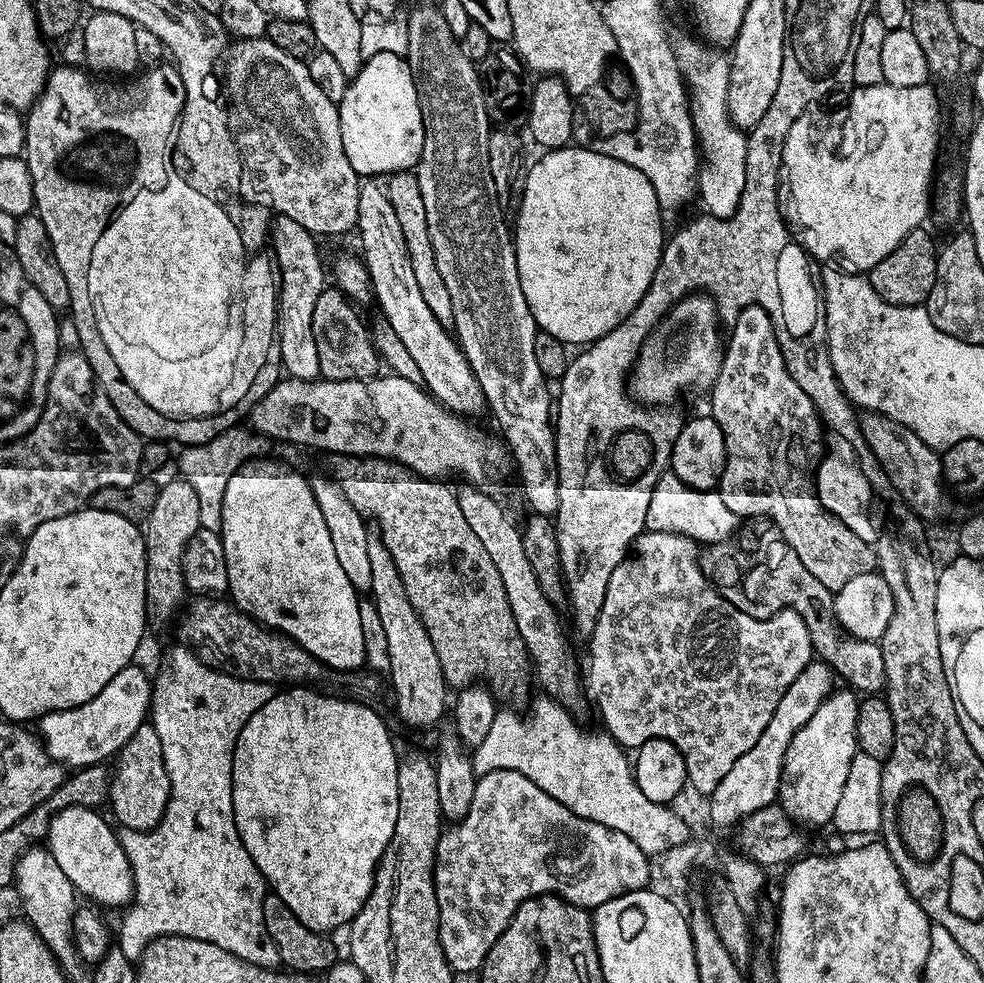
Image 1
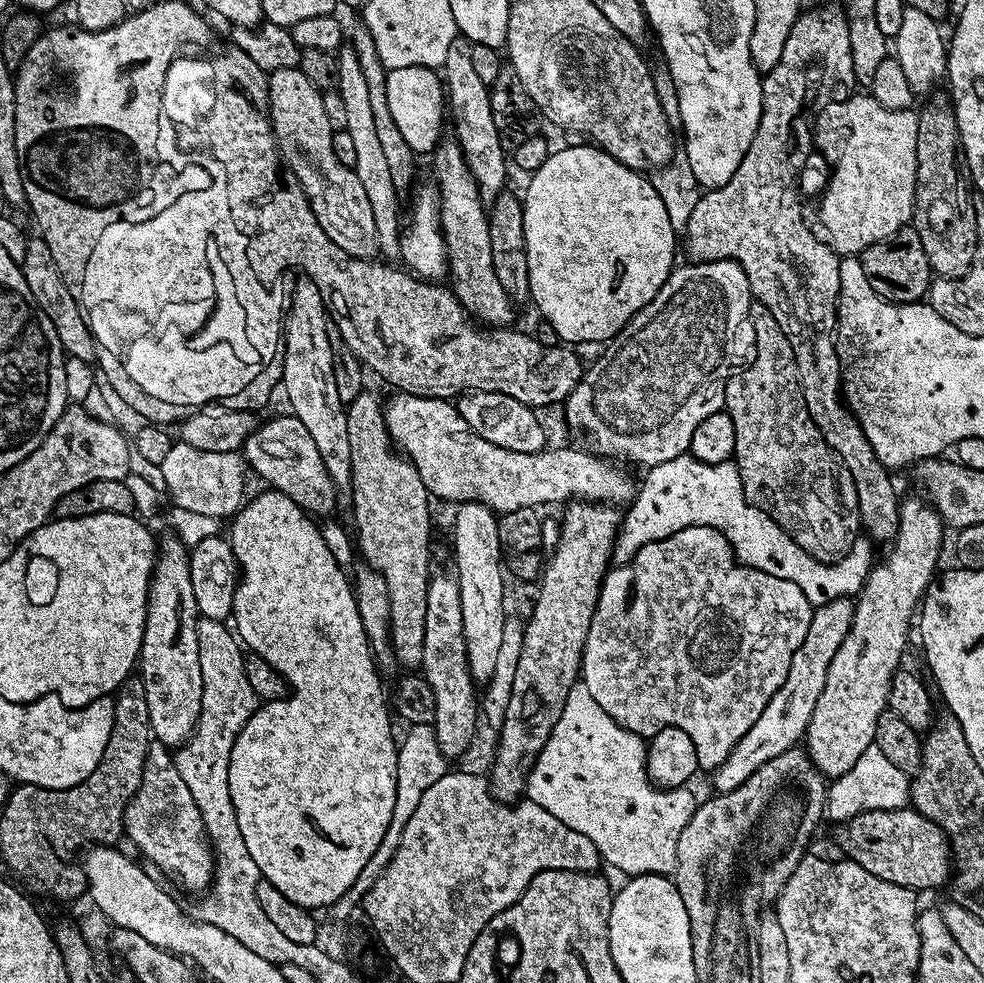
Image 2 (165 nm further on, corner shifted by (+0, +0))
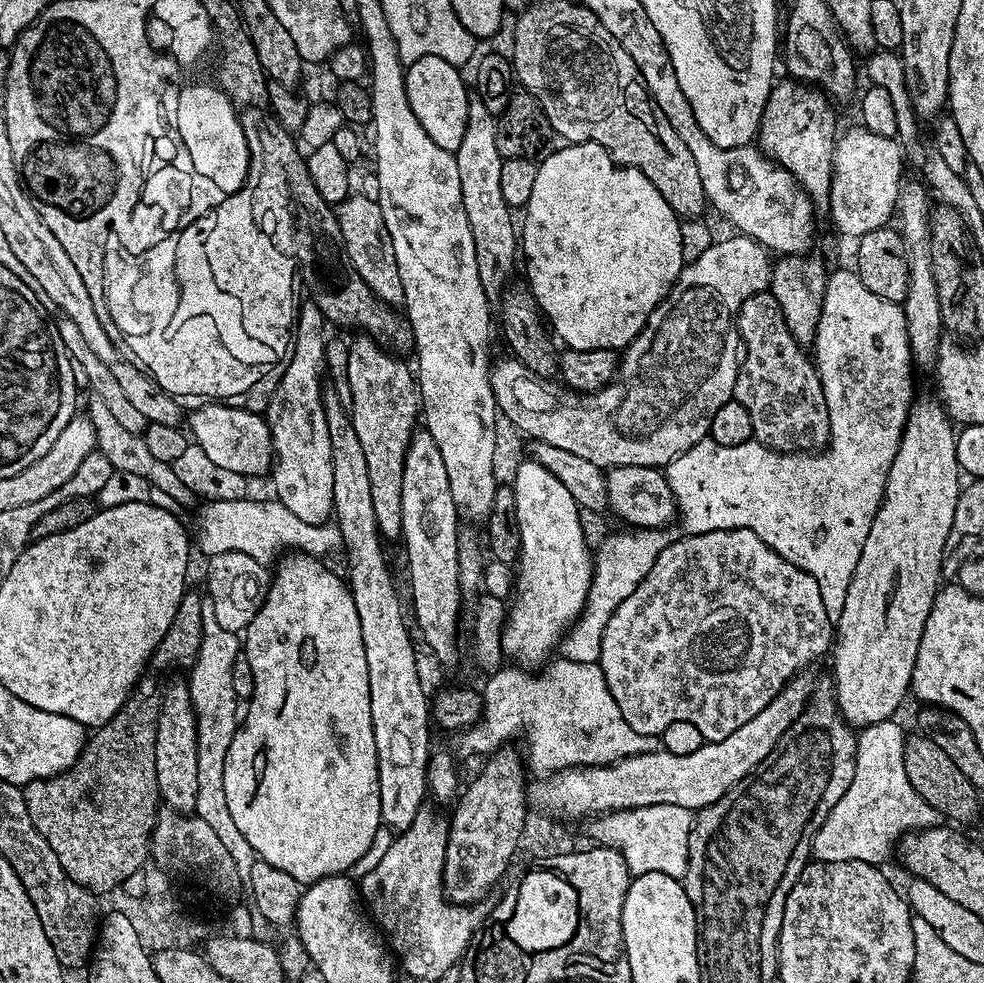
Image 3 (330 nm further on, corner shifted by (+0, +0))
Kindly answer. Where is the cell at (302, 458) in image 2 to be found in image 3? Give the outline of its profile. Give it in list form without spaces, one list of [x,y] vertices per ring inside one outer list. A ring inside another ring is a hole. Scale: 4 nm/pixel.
[[[201,404],[204,404],[201,408],[187,413],[186,425],[194,444],[206,452],[210,461],[244,477],[265,475],[273,467],[271,430],[261,413],[231,408],[226,404]]]

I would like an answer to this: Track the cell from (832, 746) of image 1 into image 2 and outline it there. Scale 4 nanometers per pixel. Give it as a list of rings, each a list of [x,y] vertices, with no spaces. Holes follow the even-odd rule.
[[[927,499],[904,500],[900,506],[900,525],[891,541],[892,553],[884,561],[877,563],[868,573],[868,581],[858,593],[854,604],[852,625],[838,650],[834,654],[834,662],[830,662],[826,674],[826,686],[822,686],[822,694],[818,694],[818,702],[808,723],[806,733],[806,751],[816,764],[819,772],[825,777],[835,778],[846,774],[858,758],[862,758],[862,750],[866,750],[876,739],[878,718],[888,708],[888,695],[894,674],[901,671],[900,659],[904,656],[904,647],[908,644],[908,623],[913,623],[918,612],[918,605],[923,601],[924,593],[937,575],[936,559],[940,556],[940,547],[944,544],[946,525],[936,512],[935,507]]]

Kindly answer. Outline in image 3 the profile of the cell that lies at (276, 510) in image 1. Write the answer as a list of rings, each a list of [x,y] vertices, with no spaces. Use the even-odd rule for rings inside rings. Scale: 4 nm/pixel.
[[[293,553],[292,560],[284,561],[278,568],[276,574],[273,573],[269,583],[269,591],[265,595],[263,606],[258,610],[244,631],[244,639],[242,646],[244,655],[254,675],[254,694],[251,699],[247,701],[246,716],[242,718],[239,726],[236,729],[234,741],[230,742],[229,753],[226,754],[226,770],[224,771],[224,789],[226,790],[226,806],[230,809],[230,818],[234,820],[234,826],[238,826],[238,830],[242,830],[242,838],[246,838],[246,842],[250,842],[250,846],[256,851],[259,859],[270,862],[270,866],[278,866],[278,870],[286,870],[286,874],[290,874],[290,878],[294,878],[301,886],[307,886],[320,880],[323,876],[338,876],[347,873],[349,869],[354,866],[354,862],[362,858],[369,849],[370,844],[374,841],[374,834],[382,825],[381,818],[381,791],[378,790],[378,766],[377,766],[377,750],[374,745],[373,722],[370,719],[370,692],[369,692],[369,666],[366,665],[366,650],[362,643],[362,632],[359,625],[358,610],[354,604],[353,594],[347,581],[340,575],[340,577],[332,572],[321,559],[309,556],[307,553]]]

